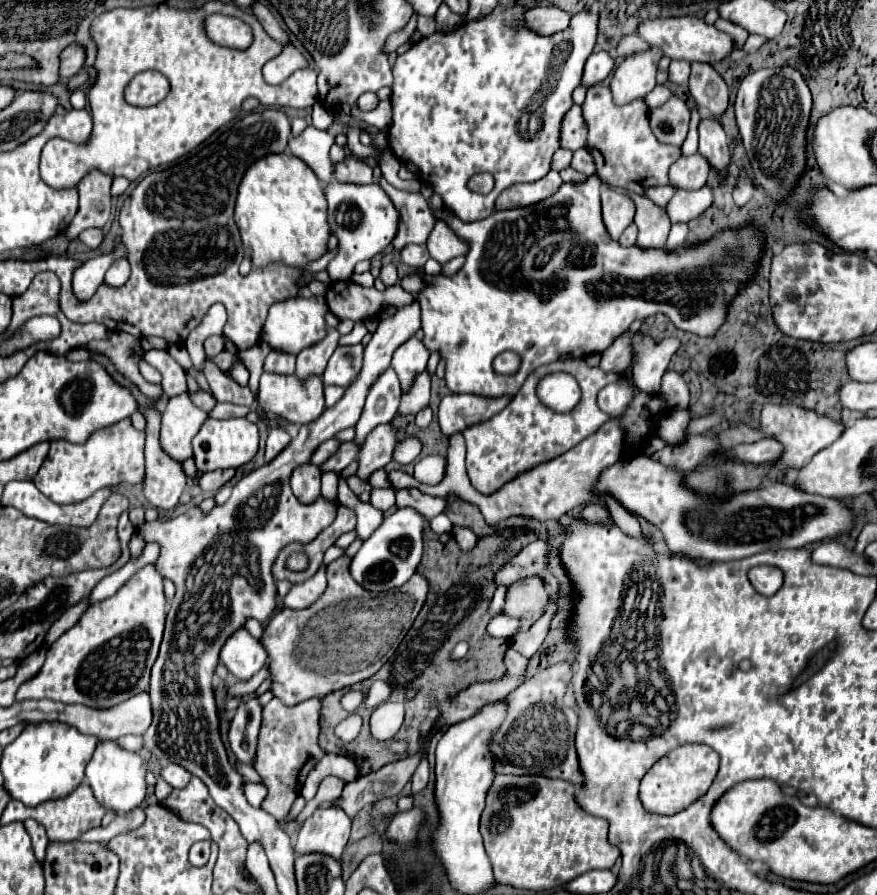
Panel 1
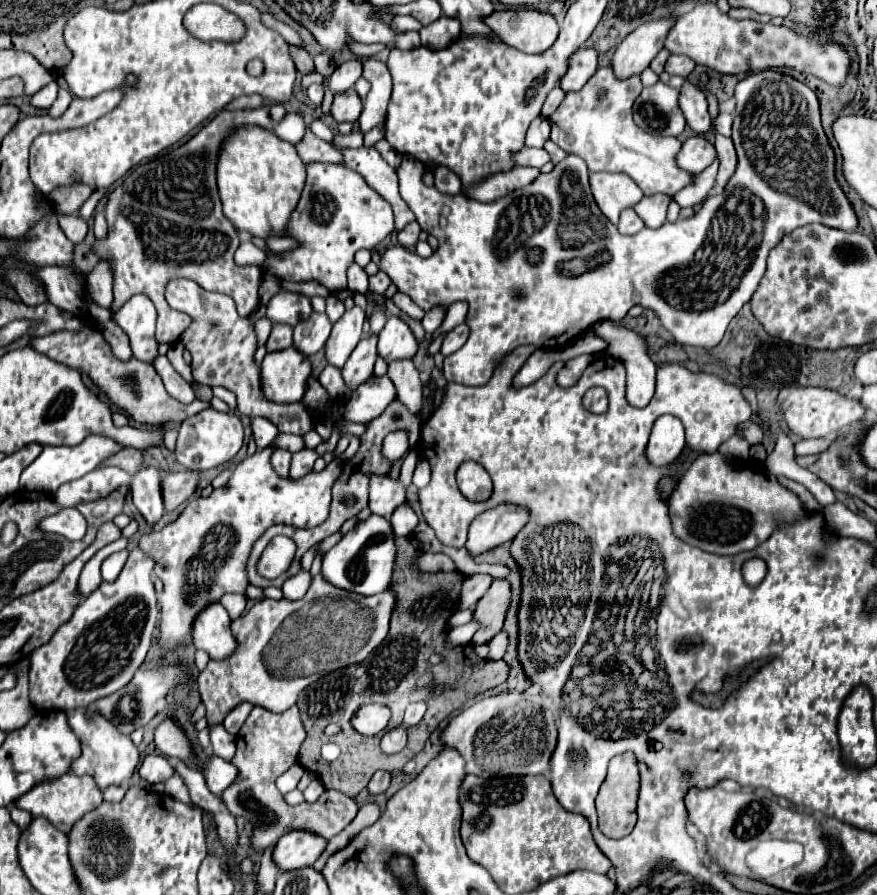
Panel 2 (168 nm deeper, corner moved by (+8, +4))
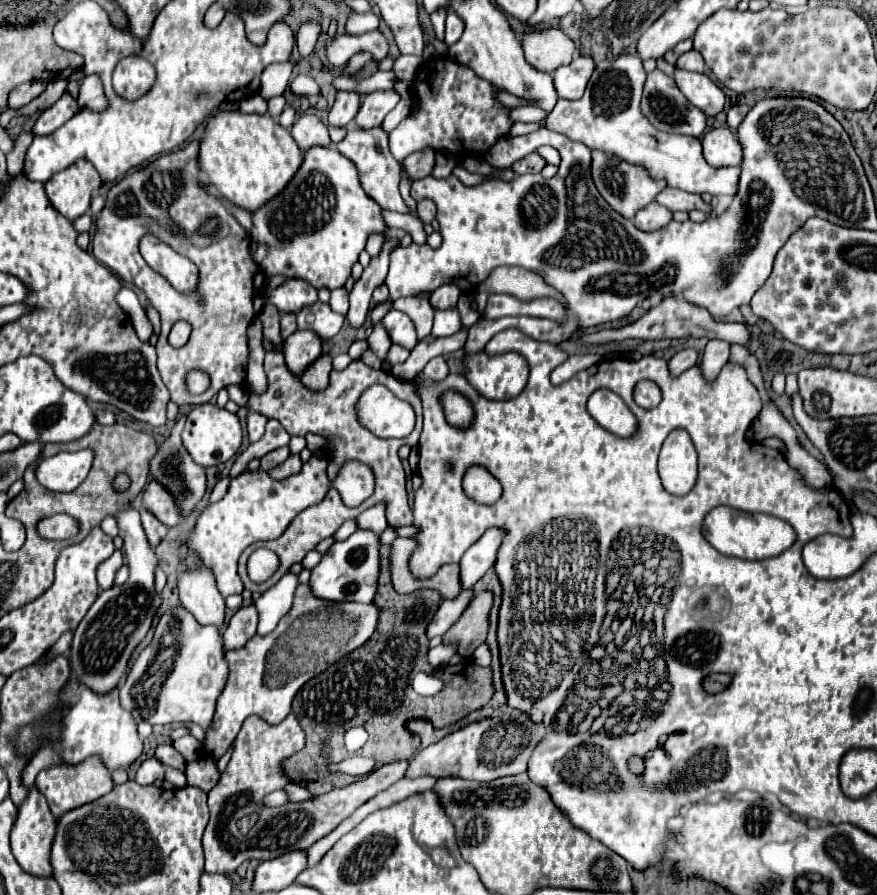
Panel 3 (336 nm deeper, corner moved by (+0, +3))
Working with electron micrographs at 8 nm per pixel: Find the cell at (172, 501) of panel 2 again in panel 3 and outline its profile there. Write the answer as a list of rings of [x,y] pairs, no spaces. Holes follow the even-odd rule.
[[[151,480],[147,484],[143,506],[169,528],[181,522],[181,508],[177,508],[177,500],[173,500],[173,494],[163,484],[157,484],[157,480]]]

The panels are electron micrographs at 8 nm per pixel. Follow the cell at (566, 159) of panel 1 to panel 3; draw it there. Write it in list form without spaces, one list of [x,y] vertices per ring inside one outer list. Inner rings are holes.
[[[533,152],[533,154],[527,154],[525,158],[521,158],[521,160],[517,160],[511,168],[513,168],[513,172],[515,174],[537,174],[537,172],[541,172],[543,170],[543,166],[545,166],[547,162],[545,162],[545,158],[543,156],[539,156],[537,152]]]

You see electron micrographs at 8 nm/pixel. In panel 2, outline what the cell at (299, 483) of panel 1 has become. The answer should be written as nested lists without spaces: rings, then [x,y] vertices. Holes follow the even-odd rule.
[[[277,449],[271,455],[271,465],[275,469],[277,475],[281,477],[289,477],[289,463],[291,463],[291,453],[285,449]]]

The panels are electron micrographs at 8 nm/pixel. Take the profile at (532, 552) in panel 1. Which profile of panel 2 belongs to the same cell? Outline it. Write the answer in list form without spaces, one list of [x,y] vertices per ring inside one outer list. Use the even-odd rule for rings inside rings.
[[[481,573],[467,577],[467,579],[463,581],[463,587],[461,587],[459,609],[457,609],[457,611],[463,611],[463,609],[473,607],[473,605],[481,599],[481,595],[489,589],[491,581],[493,581],[491,575],[481,575]]]

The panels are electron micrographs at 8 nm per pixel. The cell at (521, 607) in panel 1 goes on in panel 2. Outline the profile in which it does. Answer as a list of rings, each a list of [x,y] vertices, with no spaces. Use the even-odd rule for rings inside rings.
[[[495,579],[489,591],[477,601],[473,609],[473,619],[481,625],[471,639],[473,645],[483,645],[501,631],[507,605],[509,605],[509,583],[505,579]]]

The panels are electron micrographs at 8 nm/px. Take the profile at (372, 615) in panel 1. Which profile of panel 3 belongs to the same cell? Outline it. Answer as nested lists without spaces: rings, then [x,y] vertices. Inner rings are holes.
[[[301,576],[301,584],[297,586],[297,592],[295,592],[295,604],[291,612],[281,618],[277,628],[269,632],[267,636],[255,634],[239,650],[225,652],[225,660],[229,664],[229,678],[221,696],[217,698],[217,712],[215,712],[213,728],[207,730],[207,740],[203,744],[203,750],[207,750],[207,754],[213,760],[219,760],[227,752],[229,744],[235,740],[243,720],[251,714],[261,716],[269,724],[279,724],[291,712],[293,698],[303,688],[305,682],[309,682],[319,672],[325,672],[325,668],[329,668],[329,664],[335,664],[341,656],[347,656],[349,652],[361,648],[367,640],[371,640],[371,636],[375,636],[377,628],[379,628],[379,608],[375,604],[317,600],[309,588],[309,582],[303,580]]]

